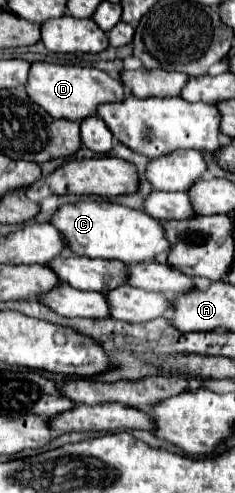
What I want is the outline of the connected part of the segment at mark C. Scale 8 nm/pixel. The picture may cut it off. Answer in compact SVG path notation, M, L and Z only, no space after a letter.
M77 202L65 204L55 212L51 224L63 234L71 252L89 258L121 260L125 264L155 260L159 254L169 250L165 228L161 220L151 218L143 210L133 210L111 202Z

